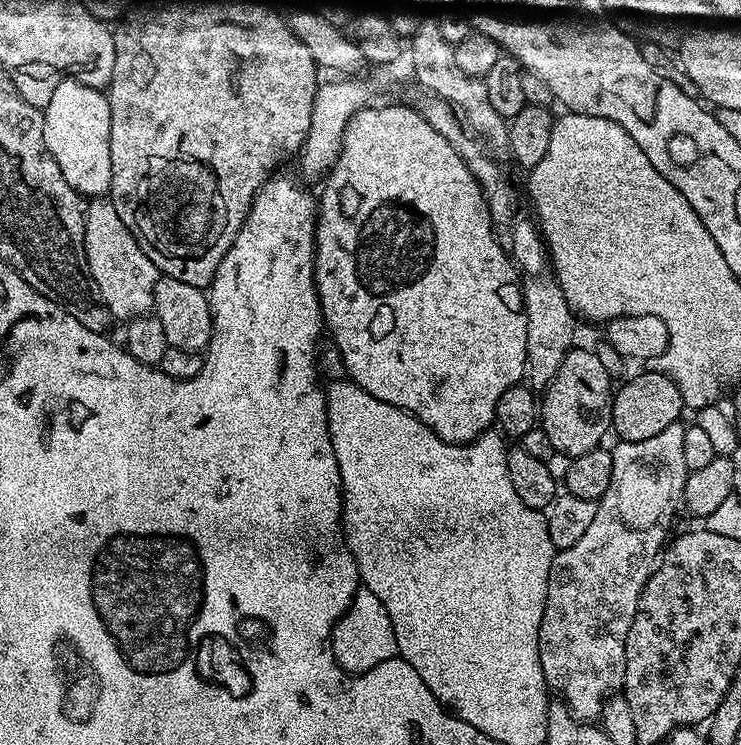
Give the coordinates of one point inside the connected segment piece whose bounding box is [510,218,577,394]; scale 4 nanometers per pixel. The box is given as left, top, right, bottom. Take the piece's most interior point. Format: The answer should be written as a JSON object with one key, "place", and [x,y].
{"place":[550,327]}

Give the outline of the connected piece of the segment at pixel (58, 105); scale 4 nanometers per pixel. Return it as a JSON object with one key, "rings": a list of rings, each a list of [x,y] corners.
{"rings":[[[66,78],[50,94],[50,102],[42,109],[44,114],[44,141],[46,150],[58,162],[62,178],[74,186],[74,190],[84,198],[104,198],[112,191],[112,171],[110,170],[110,102],[101,89],[86,86],[81,80]]]}

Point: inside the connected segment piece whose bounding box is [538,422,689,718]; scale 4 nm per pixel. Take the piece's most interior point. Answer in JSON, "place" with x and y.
{"place":[593,588]}

